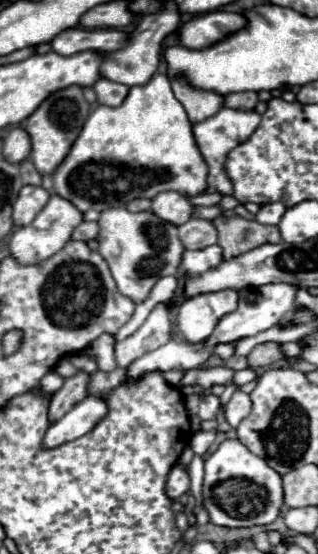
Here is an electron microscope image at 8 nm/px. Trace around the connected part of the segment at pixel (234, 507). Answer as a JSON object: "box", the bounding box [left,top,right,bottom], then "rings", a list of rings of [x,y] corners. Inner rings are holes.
{"box":[203,439,283,527],"rings":[[[239,439],[223,441],[215,453],[205,459],[203,507],[211,523],[223,527],[269,525],[277,519],[283,507],[281,475],[273,471],[261,457],[253,455]]]}

